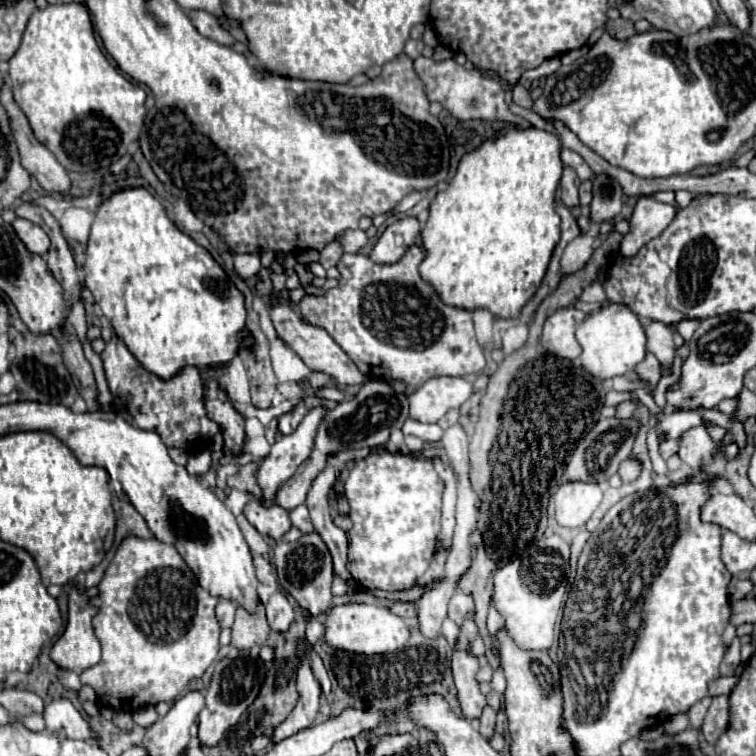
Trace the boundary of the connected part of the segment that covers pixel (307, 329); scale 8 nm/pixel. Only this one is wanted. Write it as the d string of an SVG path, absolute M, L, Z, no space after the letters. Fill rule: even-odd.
M275 301L273 309L269 311L271 315L271 321L273 321L273 327L279 335L279 339L291 347L299 357L301 361L311 369L311 371L321 371L321 373L327 373L329 377L333 377L339 385L363 385L367 381L367 375L363 375L357 365L347 357L347 353L329 337L329 333L321 327L313 327L309 323L305 323L301 319L299 313L295 313L285 301Z

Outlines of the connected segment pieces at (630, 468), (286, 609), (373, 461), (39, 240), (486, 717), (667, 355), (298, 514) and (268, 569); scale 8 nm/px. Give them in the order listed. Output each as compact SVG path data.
M631 457L631 459L627 459L627 461L623 461L621 463L621 467L619 467L619 475L621 475L621 479L623 481L631 481L631 479L635 479L637 475L639 475L639 463Z
M275 591L269 597L265 609L267 609L267 621L273 631L287 631L295 619L295 609L287 599L287 595L281 591Z
M385 449L371 453L367 459L355 463L345 481L345 495L349 499L351 511L349 517L353 521L349 537L349 561L347 569L353 579L367 589L383 589L383 591L405 591L417 583L437 551L437 535L441 529L441 497L443 497L445 481L435 471L431 459L417 459L403 453L389 453Z
M15 219L11 225L13 225L17 237L21 237L21 241L25 243L25 247L31 253L37 253L37 255L45 255L47 253L49 237L47 237L47 233L41 227L37 227L35 223L31 223L27 219Z
M485 705L479 721L481 721L481 727L479 727L479 733L483 737L491 737L493 735L493 729L495 729L495 709L491 705Z
M647 321L645 325L645 335L647 335L647 349L659 359L663 369L669 369L675 359L675 331L673 327L657 321Z
M299 505L293 511L289 511L289 517L291 517L293 527L297 527L297 529L301 529L305 533L313 531L313 525L311 525L311 519L309 519L309 511L307 511L305 505Z
M255 555L253 561L255 561L255 569L257 569L257 579L259 579L263 585L271 585L271 587L275 587L273 565L271 565L263 555Z

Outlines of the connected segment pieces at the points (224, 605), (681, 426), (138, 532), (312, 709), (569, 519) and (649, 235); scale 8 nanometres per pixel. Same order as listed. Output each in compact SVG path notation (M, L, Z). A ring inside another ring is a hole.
M221 599L217 603L217 621L221 625L221 629L227 629L233 625L233 619L235 619L235 609L237 605L233 601L227 601L227 599Z
M689 411L689 413L667 413L667 417L657 425L659 431L663 431L669 439L679 437L681 433L685 433L685 429L697 427L697 425L705 425L711 423L705 417L701 417L697 411Z
M115 499L115 501L113 501L113 509L115 509L115 515L117 515L117 531L115 531L115 541L117 541L117 543L119 543L123 537L129 537L129 535L135 535L135 537L141 537L141 539L153 537L153 533L149 531L147 523L145 523L143 517L133 509L131 503L121 501L121 499Z
M301 661L301 667L297 671L297 689L299 689L299 703L291 711L291 715L275 729L273 743L283 741L285 737L291 737L293 733L299 733L315 723L321 703L321 687L317 679L311 673L309 661Z
M565 483L555 493L555 519L561 527L581 527L589 521L601 503L601 487L597 483Z
M639 197L633 217L631 217L631 229L621 241L621 255L631 257L635 255L645 243L659 237L667 225L675 217L675 207L669 203L659 203L653 197Z

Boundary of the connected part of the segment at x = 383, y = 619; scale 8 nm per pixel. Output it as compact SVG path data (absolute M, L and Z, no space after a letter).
M347 603L333 607L327 615L327 631L325 639L331 647L351 651L351 653L363 653L363 655L375 655L375 653L393 653L405 647L411 631L405 625L405 619L395 615L389 607L383 605L363 605L363 603Z

